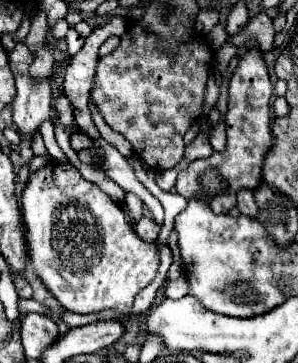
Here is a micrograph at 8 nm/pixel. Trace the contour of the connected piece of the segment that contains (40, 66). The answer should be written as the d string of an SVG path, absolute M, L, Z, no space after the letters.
M43 46L43 48L35 54L35 60L33 60L31 68L29 68L29 74L31 74L31 78L35 78L35 80L45 80L45 78L49 78L51 72L53 72L51 66L53 66L51 52L49 52L47 46Z

